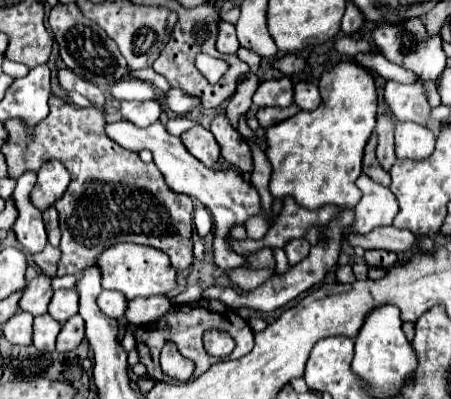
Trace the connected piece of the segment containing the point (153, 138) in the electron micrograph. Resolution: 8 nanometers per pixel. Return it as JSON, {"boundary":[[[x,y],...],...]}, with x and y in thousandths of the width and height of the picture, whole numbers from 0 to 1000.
{"boundary":[[[259,303],[259,308],[242,308],[233,318],[237,338],[264,358],[268,368],[286,373],[286,378],[313,378],[313,373],[330,373],[339,383],[339,404],[348,414],[348,424],[366,439],[370,464],[392,479],[392,484],[410,484],[424,489],[432,499],[441,499],[472,539],[472,649],[477,664],[490,679],[517,674],[525,664],[534,664],[534,644],[512,624],[508,609],[508,584],[517,564],[543,564],[543,554],[561,539],[579,539],[579,504],[570,479],[557,469],[557,459],[548,459],[534,434],[525,424],[463,424],[455,419],[446,404],[437,404],[401,358],[397,343],[379,338],[361,308],[344,308],[330,313],[322,323],[286,308],[286,303]]]}

